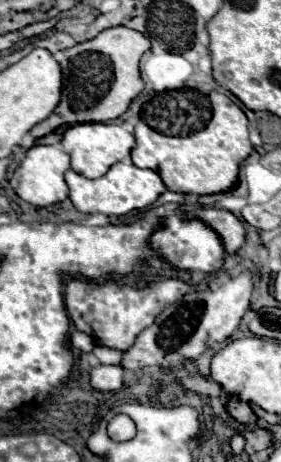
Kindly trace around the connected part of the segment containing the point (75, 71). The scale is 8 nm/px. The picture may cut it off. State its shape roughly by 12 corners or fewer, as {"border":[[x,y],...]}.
{"border":[[113,26],[57,52],[61,104],[31,130],[109,122],[143,90],[151,42]]}

